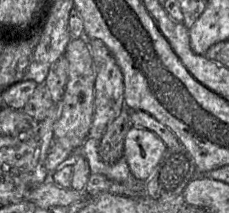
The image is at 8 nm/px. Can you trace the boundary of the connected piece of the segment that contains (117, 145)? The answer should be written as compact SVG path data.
M125 107L100 140L99 155L105 163L114 164L124 156L125 138L132 126L130 110Z

